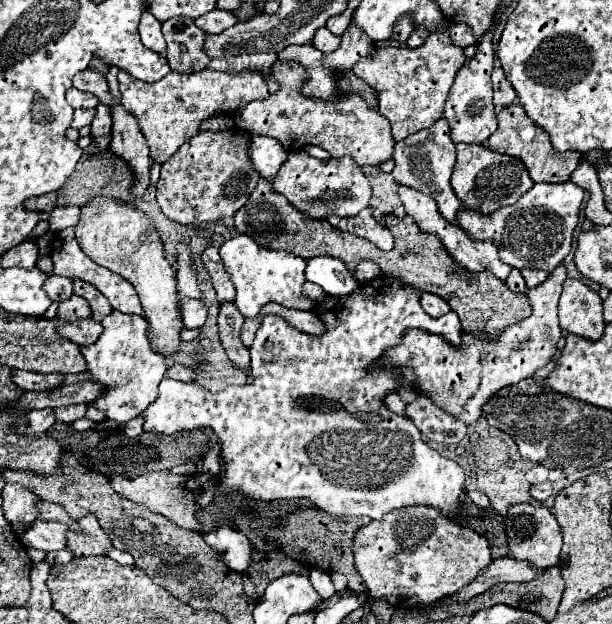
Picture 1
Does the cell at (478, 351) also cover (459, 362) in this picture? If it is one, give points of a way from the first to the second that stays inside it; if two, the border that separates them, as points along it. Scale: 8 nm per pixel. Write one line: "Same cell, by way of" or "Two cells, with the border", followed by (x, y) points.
Same cell, by way of (468, 354)

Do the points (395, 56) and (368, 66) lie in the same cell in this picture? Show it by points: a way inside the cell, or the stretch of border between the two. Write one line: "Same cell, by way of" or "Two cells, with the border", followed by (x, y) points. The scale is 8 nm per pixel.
Same cell, by way of (381, 65)

